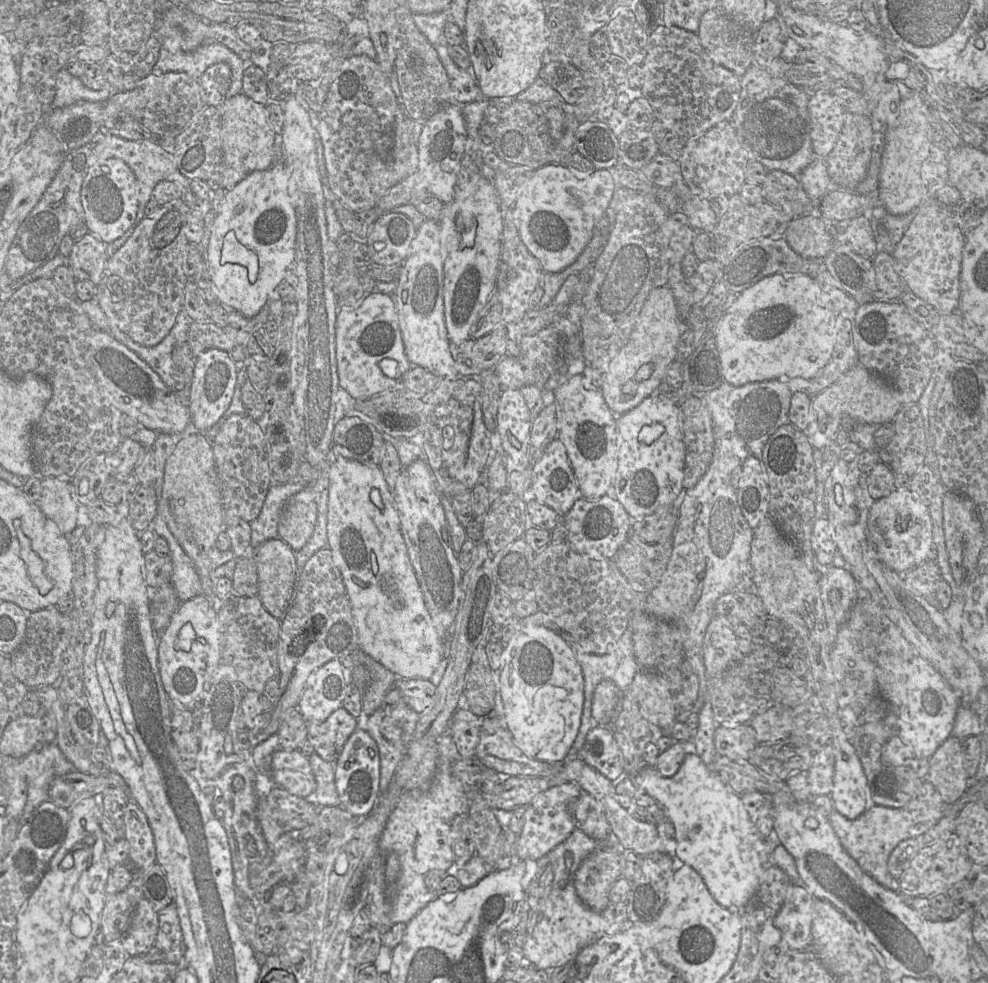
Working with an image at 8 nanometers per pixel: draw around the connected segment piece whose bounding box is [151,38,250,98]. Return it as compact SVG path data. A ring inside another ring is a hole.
M165 38L151 73L184 72L192 79L199 80L208 67L220 62L228 64L231 69L231 83L226 97L241 93L243 72L250 62L243 61L229 48L216 41L205 41L194 51L185 52L177 40Z

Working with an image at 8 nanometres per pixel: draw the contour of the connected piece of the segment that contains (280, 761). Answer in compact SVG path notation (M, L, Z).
M276 750L270 759L270 779L291 794L312 798L316 789L309 757L299 750Z

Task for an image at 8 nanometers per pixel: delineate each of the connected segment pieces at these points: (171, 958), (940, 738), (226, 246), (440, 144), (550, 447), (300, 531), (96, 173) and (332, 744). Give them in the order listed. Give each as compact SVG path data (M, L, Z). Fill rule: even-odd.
M169 906L157 914L159 926L154 945L164 953L166 962L181 967L184 944L177 909L175 906Z
M877 651L876 683L879 695L898 715L899 738L911 747L915 758L929 759L951 736L957 709L962 704L960 694L920 655L903 660L896 654Z
M271 165L266 170L253 171L232 189L225 192L211 229L207 260L208 270L218 302L245 317L256 316L273 297L287 268L295 262L297 217L288 193L286 165Z
M451 103L425 122L418 141L418 170L428 184L428 191L444 204L454 198L461 160L465 152L467 130L461 106Z
M558 438L547 445L533 466L531 489L537 502L559 515L567 514L582 497L566 448Z
M304 488L285 504L278 525L281 538L294 551L299 551L311 538L317 522L317 496L312 488Z
M110 158L91 167L81 186L84 224L89 233L109 244L120 238L134 223L138 210L138 184L131 169L119 158Z
M341 706L323 722L308 723L307 738L322 759L335 763L347 739L357 727L357 718Z

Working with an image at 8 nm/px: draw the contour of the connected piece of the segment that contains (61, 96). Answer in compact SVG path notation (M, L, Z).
M65 68L56 74L55 96L47 111L70 106L77 102L102 102L110 97L110 87L92 90L83 85L79 77L72 76Z

